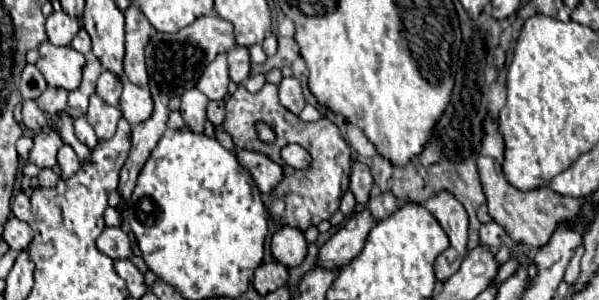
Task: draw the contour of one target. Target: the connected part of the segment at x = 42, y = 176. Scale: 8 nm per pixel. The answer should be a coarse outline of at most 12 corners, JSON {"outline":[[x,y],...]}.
{"outline":[[50,168],[38,174],[42,188],[54,188],[58,184],[56,176]]}

